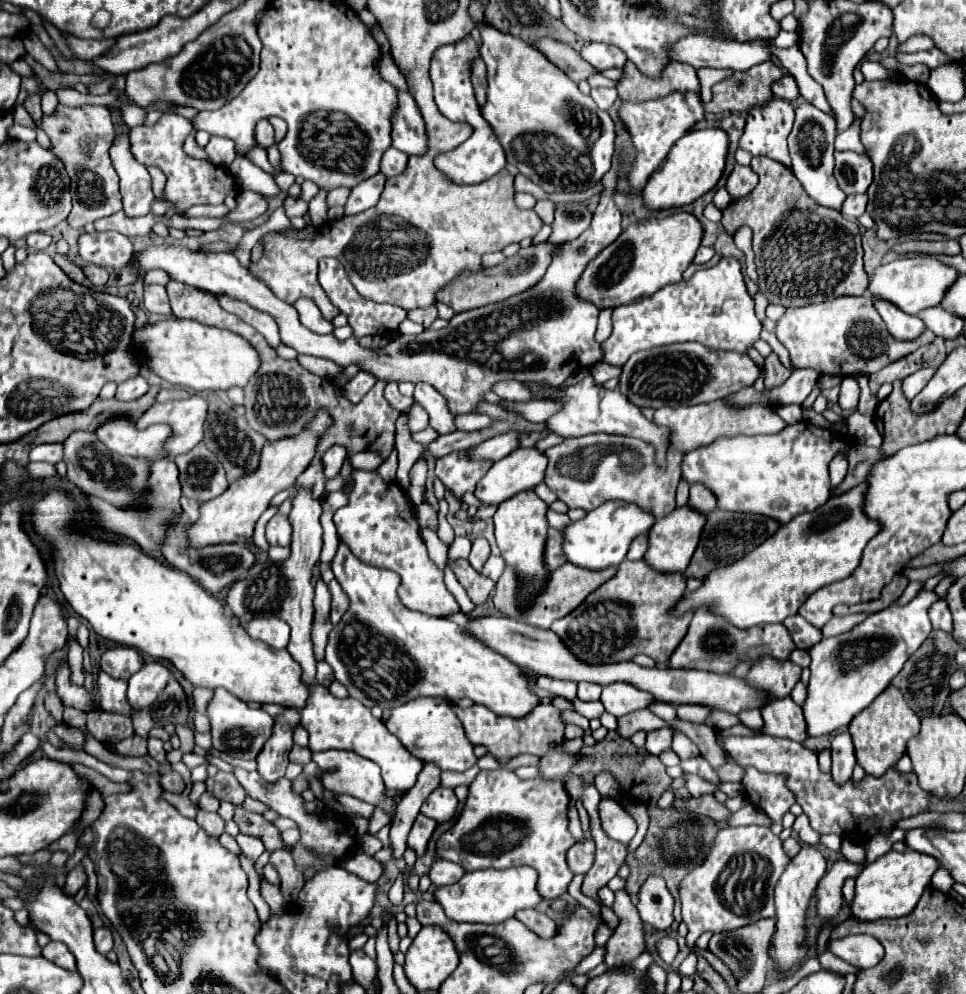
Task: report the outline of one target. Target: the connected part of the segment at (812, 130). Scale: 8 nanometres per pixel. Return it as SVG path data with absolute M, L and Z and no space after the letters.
M801 102L795 108L795 124L789 134L789 152L793 160L793 174L803 184L807 194L815 198L821 206L841 210L845 202L845 194L839 188L833 176L833 140L835 140L835 118L831 114L821 112L813 104Z

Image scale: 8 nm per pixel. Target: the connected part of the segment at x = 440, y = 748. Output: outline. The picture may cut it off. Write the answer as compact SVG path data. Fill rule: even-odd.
M439 698L409 700L407 704L393 708L385 726L403 742L403 746L407 750L411 750L413 755L419 756L423 762L435 762L437 764L439 754L443 752L445 754L445 768L443 770L463 772L477 762L474 746L471 746L471 742L467 740L463 724L459 722L451 700L439 700ZM451 746L453 746L453 752L451 752Z

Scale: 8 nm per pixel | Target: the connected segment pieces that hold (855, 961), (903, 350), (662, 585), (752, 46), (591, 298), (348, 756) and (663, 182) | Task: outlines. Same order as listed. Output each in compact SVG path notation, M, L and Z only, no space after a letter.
M855 934L839 940L831 938L827 942L827 948L847 964L861 970L875 966L883 958L881 942L869 934Z
M841 296L821 304L809 304L803 308L787 308L785 316L777 322L777 338L789 350L795 368L815 368L821 374L855 376L873 374L887 364L915 352L917 348L931 344L935 334L923 332L919 340L899 342L895 340L869 296Z
M623 560L617 574L591 592L571 614L555 620L551 630L563 640L571 654L585 664L617 664L633 660L637 654L651 656L665 666L683 636L693 614L675 620L667 612L685 594L685 576L679 572L657 572L643 560Z
M685 36L671 48L671 58L675 62L687 62L693 68L729 68L747 70L755 64L771 60L771 44L765 40L753 42L729 42L711 40L709 36Z
M685 212L635 222L587 264L575 284L575 292L581 300L595 304L599 310L647 298L663 286L681 280L681 274L695 258L701 236L703 228L699 220Z
M325 750L325 752L315 752L313 754L313 762L323 770L323 786L327 790L339 792L339 794L351 794L363 802L369 802L377 808L381 808L391 820L395 818L395 810L397 810L397 800L393 796L387 796L387 788L383 784L381 778L381 770L375 762L355 754L355 752L347 752L347 750Z
M719 128L687 132L681 140L677 140L677 144L671 148L671 152L655 170L655 174L649 176L643 188L645 208L649 208L651 212L661 212L661 210L687 206L697 198L701 198L711 188L715 188L725 168L727 146L729 146L727 134Z

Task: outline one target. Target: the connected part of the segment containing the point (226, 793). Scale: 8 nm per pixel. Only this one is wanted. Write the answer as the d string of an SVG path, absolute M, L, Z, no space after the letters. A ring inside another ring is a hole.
M217 774L215 780L209 778L207 780L207 790L213 794L215 790L215 796L219 800L227 800L231 804L241 804L245 798L247 798L247 792L245 788L237 782L237 778L233 774Z

